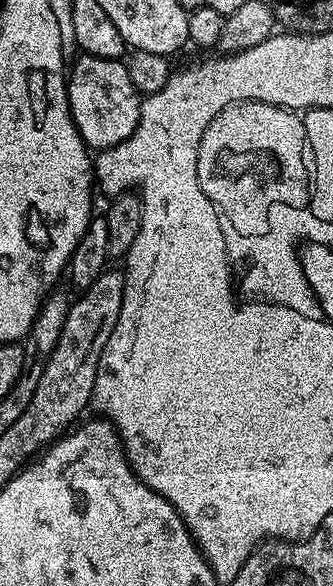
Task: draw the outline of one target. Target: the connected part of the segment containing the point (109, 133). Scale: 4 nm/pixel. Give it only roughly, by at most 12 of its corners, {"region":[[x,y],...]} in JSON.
{"region":[[77,55],[66,83],[89,149],[137,135],[142,94],[123,59]]}

